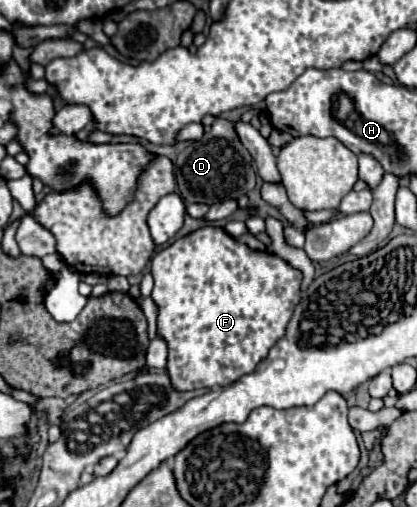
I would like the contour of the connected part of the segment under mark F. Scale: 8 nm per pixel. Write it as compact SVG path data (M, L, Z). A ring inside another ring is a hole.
M203 227L151 259L151 273L155 287L151 297L159 307L157 333L169 345L167 371L179 391L201 387L223 387L239 377L251 373L269 349L285 335L285 327L299 303L301 273L283 259L253 251L243 243L233 241L219 227Z

